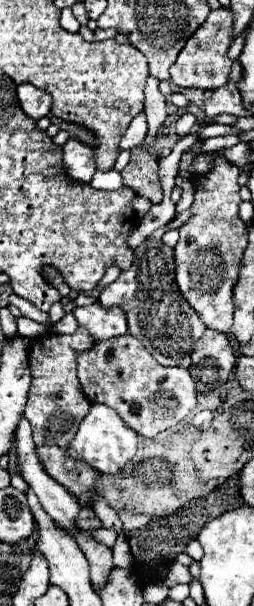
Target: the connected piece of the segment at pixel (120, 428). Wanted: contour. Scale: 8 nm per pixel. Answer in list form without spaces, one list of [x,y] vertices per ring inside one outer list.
[[[95,403],[91,405],[91,411],[87,413],[87,417],[81,421],[79,431],[71,441],[67,453],[71,457],[87,461],[99,473],[119,473],[133,459],[137,451],[137,443],[139,443],[139,435],[125,425],[125,421],[117,415],[117,411],[113,411],[107,405]]]

